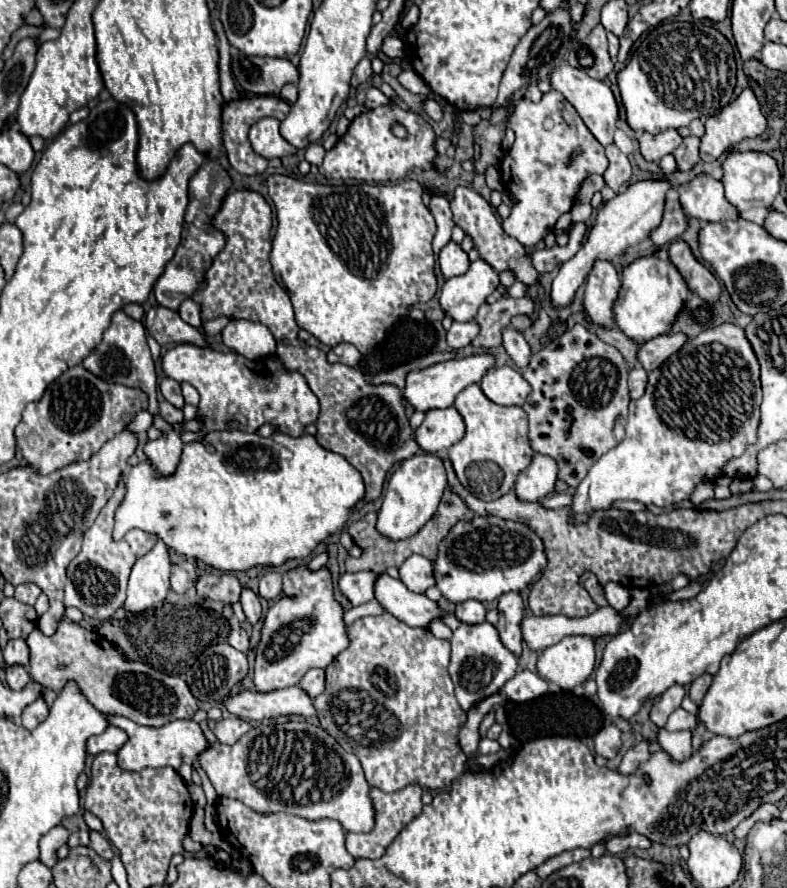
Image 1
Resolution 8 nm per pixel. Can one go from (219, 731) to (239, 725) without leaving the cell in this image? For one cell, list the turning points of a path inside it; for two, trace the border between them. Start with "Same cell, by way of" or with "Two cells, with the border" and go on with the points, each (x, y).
Same cell, by way of (228, 727)

